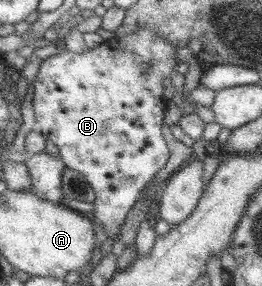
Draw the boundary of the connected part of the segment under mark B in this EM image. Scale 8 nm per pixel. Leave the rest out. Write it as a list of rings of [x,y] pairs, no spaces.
[[[149,28],[120,38],[106,39],[97,47],[80,53],[63,50],[40,61],[32,82],[32,108],[43,135],[59,151],[58,159],[65,168],[78,172],[93,189],[92,221],[102,227],[106,237],[118,239],[122,222],[140,191],[169,158],[169,149],[161,129],[166,102],[162,97],[162,79],[169,77],[178,64],[176,52],[166,40],[154,36]]]

